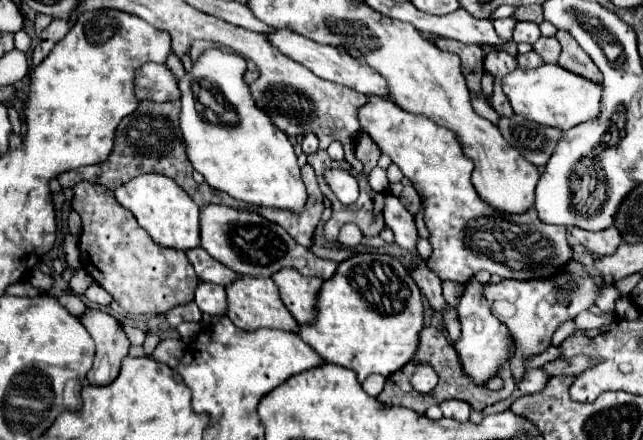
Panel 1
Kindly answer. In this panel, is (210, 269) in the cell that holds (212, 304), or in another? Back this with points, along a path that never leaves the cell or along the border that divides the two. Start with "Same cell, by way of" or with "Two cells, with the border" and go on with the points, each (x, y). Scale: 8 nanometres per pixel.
Two cells, with the border (199, 280), (209, 281), (213, 284), (220, 284), (221, 286), (224, 286)

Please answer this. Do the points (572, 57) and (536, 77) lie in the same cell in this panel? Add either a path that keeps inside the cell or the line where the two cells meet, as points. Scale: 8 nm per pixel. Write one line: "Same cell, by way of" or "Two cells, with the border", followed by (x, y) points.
Two cells, with the border (557, 63), (563, 65), (563, 68), (569, 69), (569, 72), (576, 72), (579, 76), (584, 76), (589, 80), (593, 80), (593, 82), (602, 83)

